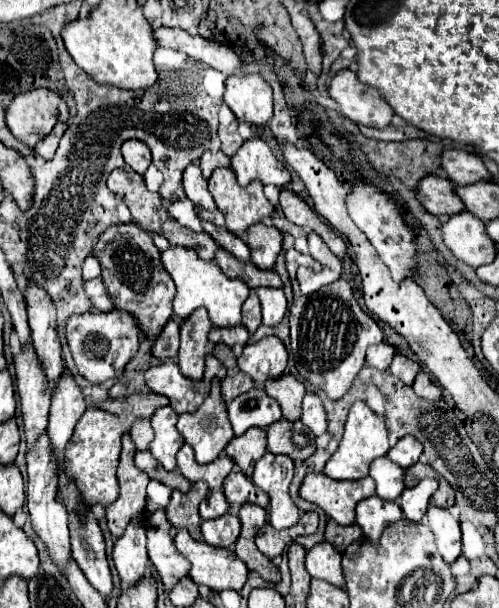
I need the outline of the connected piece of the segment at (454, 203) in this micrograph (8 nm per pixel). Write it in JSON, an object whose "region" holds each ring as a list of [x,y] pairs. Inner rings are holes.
{"region":[[[424,176],[418,182],[416,198],[434,216],[450,216],[464,210],[462,200],[458,200],[458,196],[454,194],[454,186],[448,182],[450,180],[446,180],[444,176]]]}

